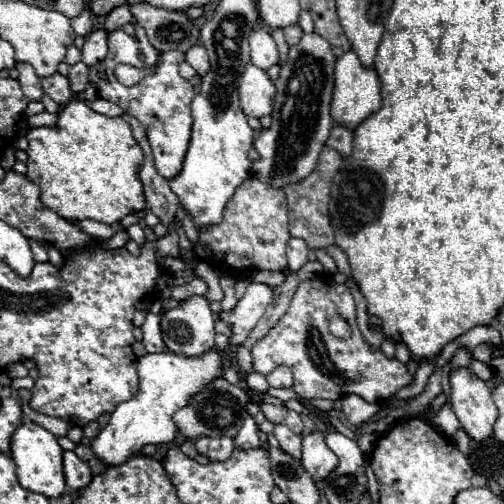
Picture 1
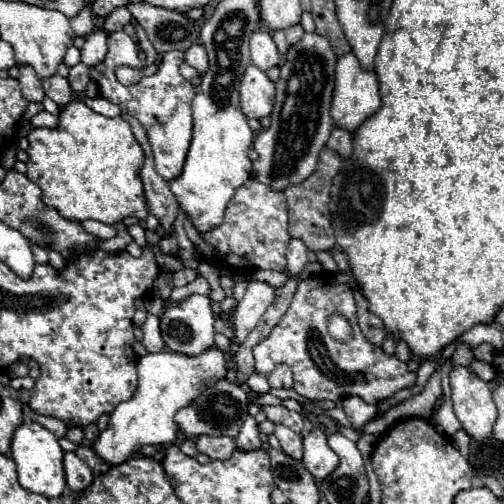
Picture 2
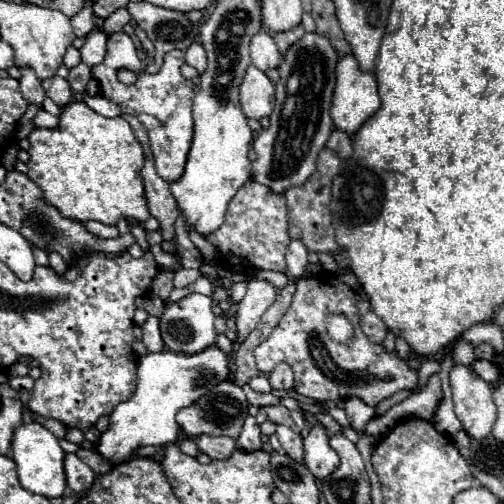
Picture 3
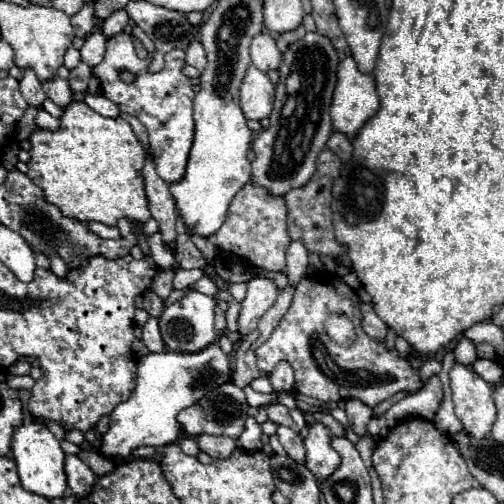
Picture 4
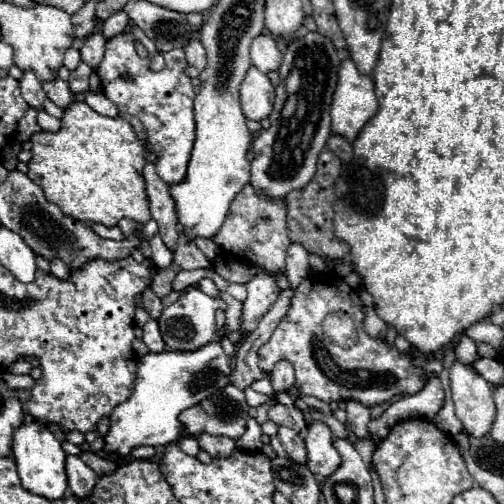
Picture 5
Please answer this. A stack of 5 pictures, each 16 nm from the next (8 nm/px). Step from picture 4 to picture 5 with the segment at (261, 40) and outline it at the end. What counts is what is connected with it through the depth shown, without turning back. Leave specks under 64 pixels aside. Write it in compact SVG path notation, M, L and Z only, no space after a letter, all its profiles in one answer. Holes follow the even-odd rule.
M264 32L260 34L252 46L250 46L250 56L252 56L252 64L256 68L260 68L260 72L268 74L270 70L278 70L280 68L280 60L282 60L282 52L276 44L276 40Z

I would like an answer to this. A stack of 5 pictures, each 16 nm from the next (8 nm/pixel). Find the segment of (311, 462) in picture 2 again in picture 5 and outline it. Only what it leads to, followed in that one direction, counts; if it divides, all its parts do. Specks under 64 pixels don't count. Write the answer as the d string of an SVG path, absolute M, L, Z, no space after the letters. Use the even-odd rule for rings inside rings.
M310 422L306 430L306 450L308 450L308 468L314 474L330 476L340 466L340 454L334 448L334 436L328 424Z

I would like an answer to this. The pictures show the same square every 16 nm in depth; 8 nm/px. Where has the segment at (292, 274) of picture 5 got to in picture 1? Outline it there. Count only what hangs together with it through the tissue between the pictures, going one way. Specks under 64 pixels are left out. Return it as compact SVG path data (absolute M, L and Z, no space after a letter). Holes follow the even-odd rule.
M290 238L288 242L288 270L298 272L308 262L308 246L302 238Z

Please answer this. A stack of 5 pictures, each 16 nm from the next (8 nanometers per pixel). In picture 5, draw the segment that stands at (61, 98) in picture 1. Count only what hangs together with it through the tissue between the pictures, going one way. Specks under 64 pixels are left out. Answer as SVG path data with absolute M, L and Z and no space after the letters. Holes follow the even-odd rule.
M56 78L56 80L52 80L52 82L46 82L46 84L44 84L44 92L46 92L46 96L48 96L58 108L66 108L66 106L72 104L72 92L70 92L70 88L68 88L68 82L64 82L64 80L60 80L60 78Z

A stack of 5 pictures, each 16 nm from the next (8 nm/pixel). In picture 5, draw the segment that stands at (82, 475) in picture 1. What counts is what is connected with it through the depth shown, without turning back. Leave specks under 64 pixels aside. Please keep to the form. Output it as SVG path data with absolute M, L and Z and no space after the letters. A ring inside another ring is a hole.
M78 456L66 458L66 474L68 474L68 486L78 500L88 498L92 494L98 476Z

